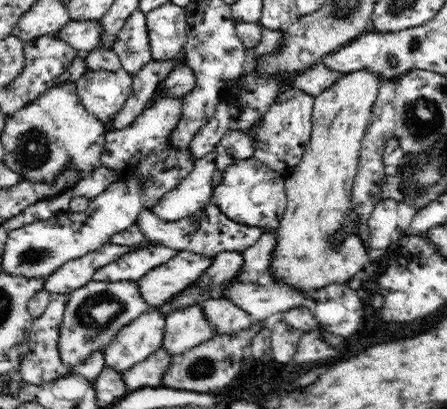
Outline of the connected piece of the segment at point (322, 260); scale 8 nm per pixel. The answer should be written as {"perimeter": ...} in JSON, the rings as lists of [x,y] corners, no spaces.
{"perimeter":[[[354,70],[344,74],[341,80],[314,97],[312,110],[312,132],[304,155],[296,166],[286,172],[284,190],[287,196],[286,212],[275,232],[276,246],[270,254],[268,273],[274,283],[290,285],[298,293],[307,293],[325,286],[346,283],[350,276],[358,274],[370,260],[366,247],[356,234],[349,234],[346,225],[351,212],[352,186],[357,173],[361,145],[371,118],[372,108],[378,98],[384,75],[367,70]]]}

